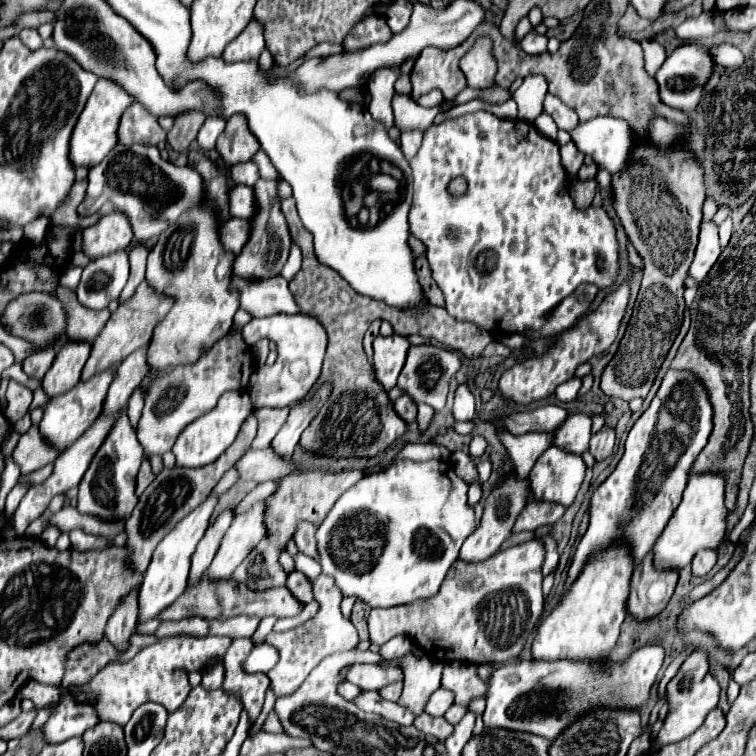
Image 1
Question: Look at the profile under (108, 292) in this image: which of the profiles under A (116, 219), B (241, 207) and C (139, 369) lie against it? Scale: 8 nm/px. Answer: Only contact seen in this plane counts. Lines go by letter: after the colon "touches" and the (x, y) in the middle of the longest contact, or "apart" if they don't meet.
A: touches (109, 254)
B: apart
C: apart

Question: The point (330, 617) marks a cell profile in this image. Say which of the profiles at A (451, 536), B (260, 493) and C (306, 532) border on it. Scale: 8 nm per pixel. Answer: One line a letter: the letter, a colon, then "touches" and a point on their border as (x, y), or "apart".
A: touches (334, 582)
B: apart
C: apart

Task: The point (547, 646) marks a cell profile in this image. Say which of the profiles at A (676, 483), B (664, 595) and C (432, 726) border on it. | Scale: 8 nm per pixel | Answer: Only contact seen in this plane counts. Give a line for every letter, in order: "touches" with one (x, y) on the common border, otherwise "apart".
A: touches (600, 553)
B: touches (628, 592)
C: apart

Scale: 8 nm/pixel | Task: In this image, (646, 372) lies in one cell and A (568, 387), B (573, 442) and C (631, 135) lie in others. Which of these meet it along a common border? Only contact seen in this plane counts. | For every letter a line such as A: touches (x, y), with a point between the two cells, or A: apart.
A: apart
B: apart
C: touches (631, 162)

